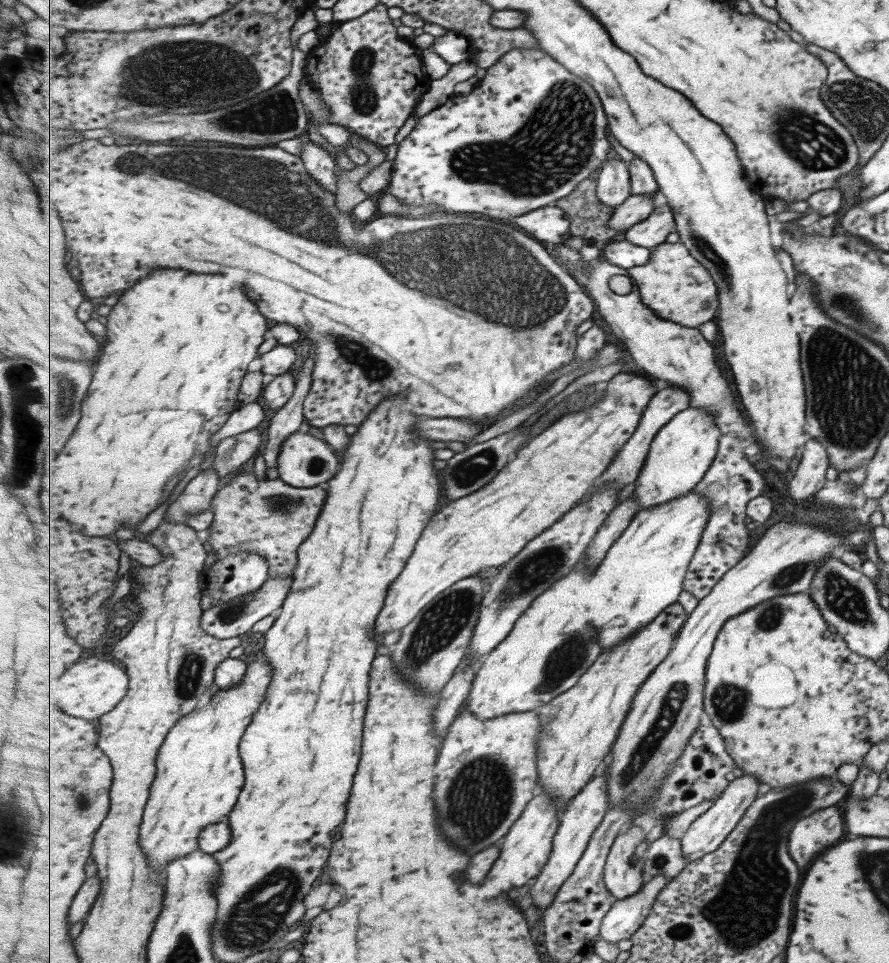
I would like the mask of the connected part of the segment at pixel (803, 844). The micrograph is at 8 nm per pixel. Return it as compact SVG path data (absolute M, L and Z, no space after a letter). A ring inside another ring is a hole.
M834 806L801 818L789 836L789 850L799 869L805 870L823 850L834 846L843 836L841 812Z

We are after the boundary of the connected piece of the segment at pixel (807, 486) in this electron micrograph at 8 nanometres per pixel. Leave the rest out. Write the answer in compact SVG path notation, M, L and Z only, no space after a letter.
M815 438L807 439L794 478L788 483L788 496L793 503L807 502L827 482L825 469L829 466L827 452Z

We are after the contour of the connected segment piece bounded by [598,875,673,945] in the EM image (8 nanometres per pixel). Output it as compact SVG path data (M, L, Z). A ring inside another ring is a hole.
M667 875L652 877L635 896L615 901L613 908L603 919L598 938L615 945L621 940L629 940L643 926L653 909L653 903L657 901L657 895L670 880L673 878Z

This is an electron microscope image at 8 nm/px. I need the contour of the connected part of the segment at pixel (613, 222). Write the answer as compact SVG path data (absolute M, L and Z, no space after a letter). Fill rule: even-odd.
M660 192L654 196L632 194L627 201L614 209L613 217L609 219L609 228L625 233L635 224L647 220L662 201L663 196Z

